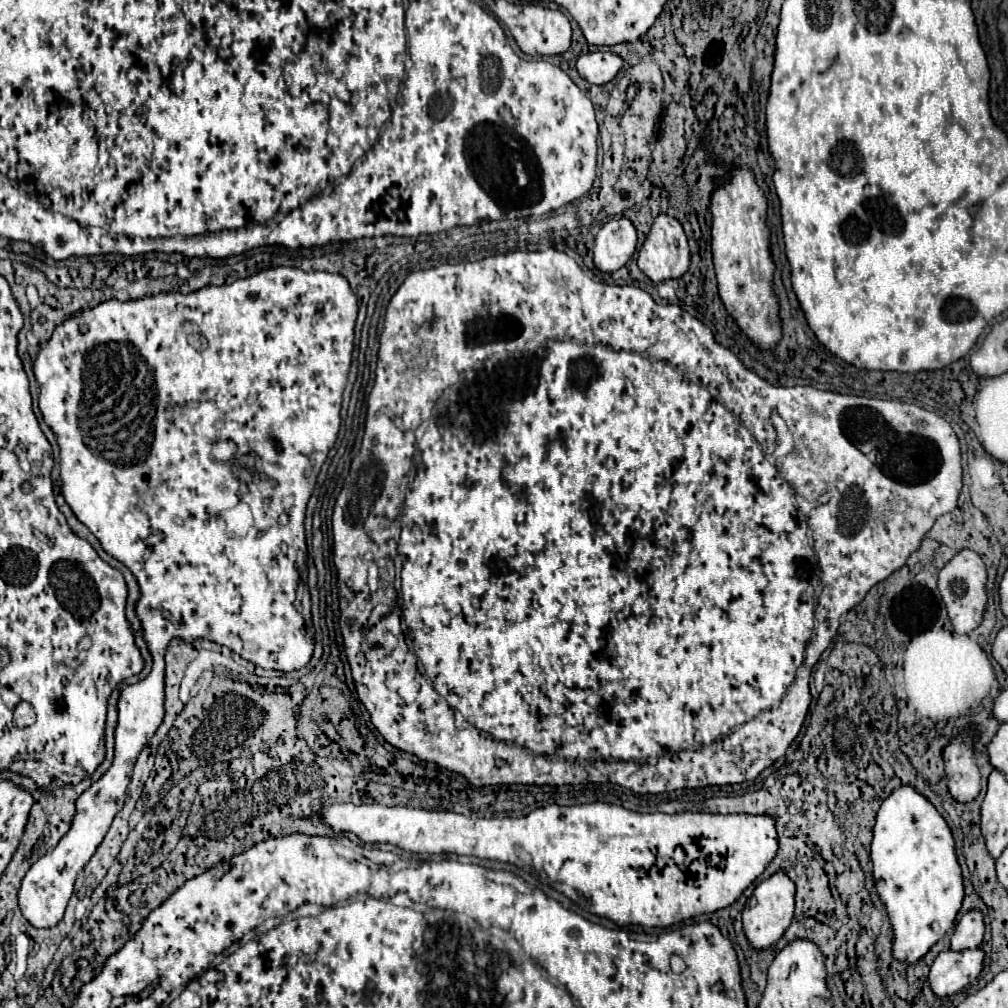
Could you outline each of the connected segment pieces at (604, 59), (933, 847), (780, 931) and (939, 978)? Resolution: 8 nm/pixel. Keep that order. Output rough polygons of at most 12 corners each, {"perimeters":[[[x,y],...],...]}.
{"perimeters":[[[610,51],[582,53],[580,77],[604,85],[616,77],[622,57]],[[900,785],[870,859],[916,963],[952,927],[964,883],[952,831]],[[776,871],[742,911],[752,947],[768,949],[794,917],[796,885]],[[946,949],[930,967],[932,991],[946,997],[980,975],[984,951]]]}

